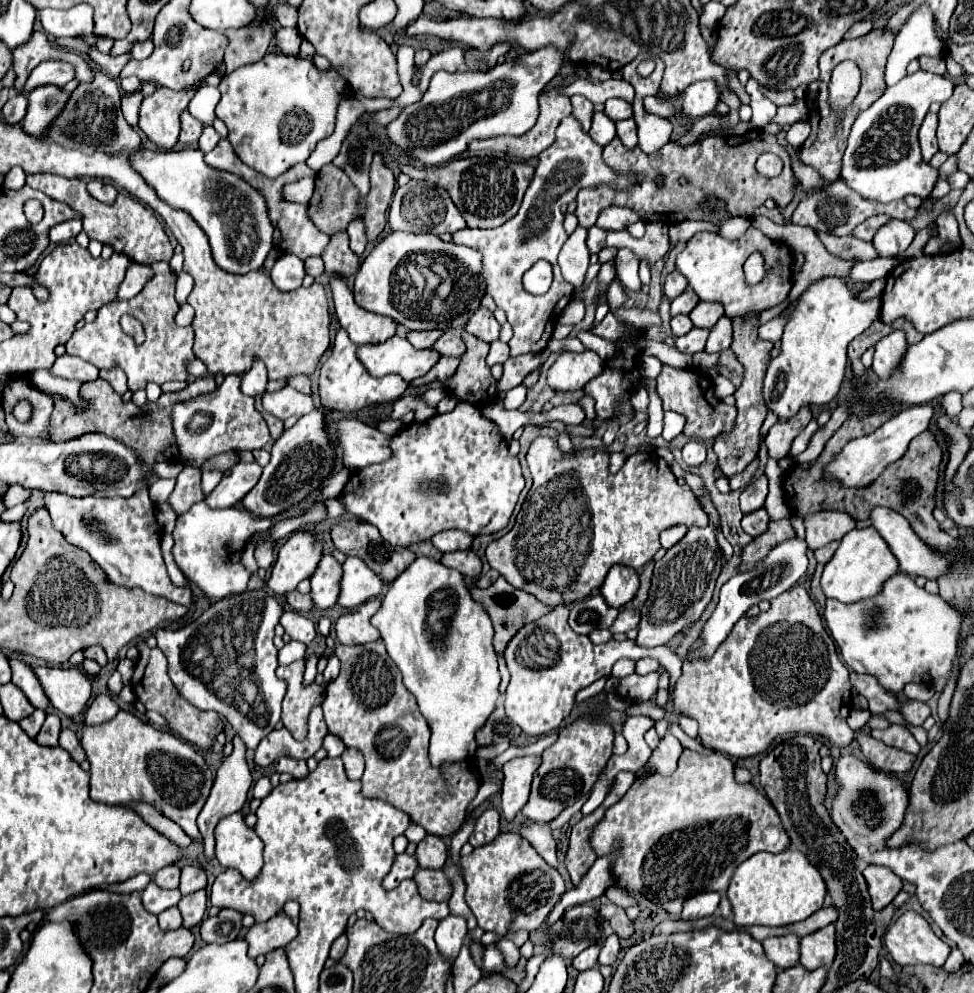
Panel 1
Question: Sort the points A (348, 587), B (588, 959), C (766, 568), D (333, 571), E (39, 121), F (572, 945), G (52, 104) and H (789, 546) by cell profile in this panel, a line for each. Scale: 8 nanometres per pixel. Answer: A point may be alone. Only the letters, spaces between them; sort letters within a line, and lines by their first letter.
A
B
C H
D
E G
F

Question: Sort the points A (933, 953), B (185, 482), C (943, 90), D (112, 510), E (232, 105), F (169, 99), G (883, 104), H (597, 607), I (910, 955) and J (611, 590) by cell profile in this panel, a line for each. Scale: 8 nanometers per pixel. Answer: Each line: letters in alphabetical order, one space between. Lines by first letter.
A I
B
C G
D
E
F
H
J

